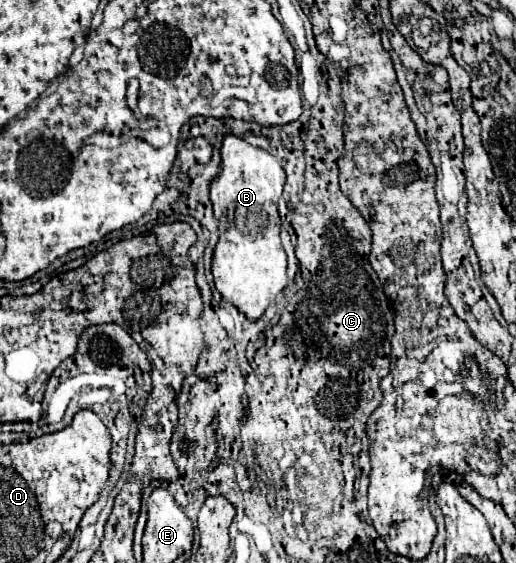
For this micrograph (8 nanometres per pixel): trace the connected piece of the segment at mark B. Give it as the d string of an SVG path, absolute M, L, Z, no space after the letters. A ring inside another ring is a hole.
M236 135L224 137L220 151L220 173L210 185L210 201L220 231L212 257L214 285L226 301L238 307L250 321L256 321L288 283L278 217L278 199L282 197L286 175L282 165L268 151Z

